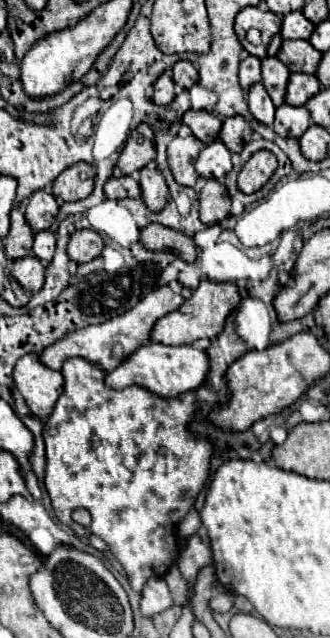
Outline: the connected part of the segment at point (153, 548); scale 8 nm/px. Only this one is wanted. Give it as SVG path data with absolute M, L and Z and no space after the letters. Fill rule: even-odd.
M70 358L70 360L66 360L60 372L64 376L64 388L62 388L62 394L60 394L60 398L58 398L50 418L46 420L44 430L42 430L44 444L46 444L46 476L44 476L44 484L46 484L46 490L50 494L54 514L58 516L60 522L68 524L78 536L96 534L98 538L102 538L110 546L110 552L118 558L118 562L126 570L132 590L136 590L140 594L142 586L146 584L146 580L150 576L154 576L154 574L156 576L164 576L168 572L168 568L176 562L176 558L178 558L176 522L180 518L184 518L188 514L188 510L194 506L194 502L196 502L196 498L198 498L198 494L200 494L200 490L202 490L202 486L204 486L204 482L208 478L212 444L206 438L198 440L190 432L186 432L186 424L194 416L194 410L196 410L196 394L194 392L184 392L178 398L160 398L160 396L156 396L156 394L152 394L152 392L148 392L144 388L138 388L138 386L124 388L124 390L114 390L114 388L108 388L104 384L104 372L94 368L92 364L88 364L84 358ZM74 508L86 508L92 514L92 524L88 528L84 528L84 526L80 526L80 524L76 524L72 520L72 510Z

